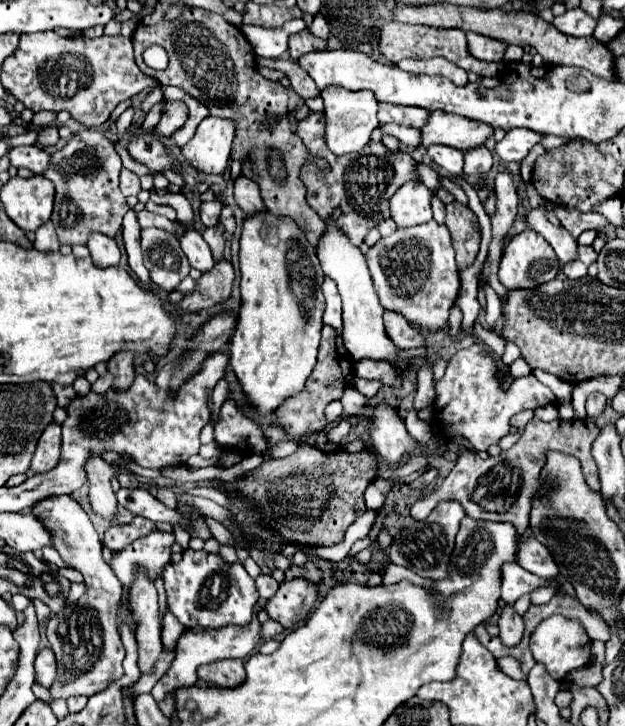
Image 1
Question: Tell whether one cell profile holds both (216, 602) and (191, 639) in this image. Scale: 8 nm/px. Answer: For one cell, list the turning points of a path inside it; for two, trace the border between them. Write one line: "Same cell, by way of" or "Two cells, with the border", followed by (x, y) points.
Two cells, with the border (186, 628), (190, 629), (191, 627), (196, 626), (217, 628), (232, 624), (246, 625), (247, 623), (250, 623), (250, 620), (255, 615)

